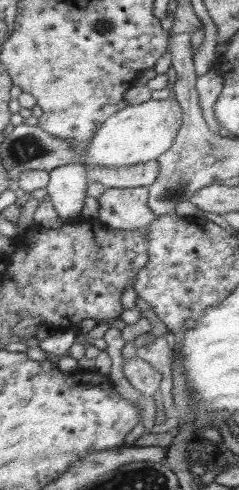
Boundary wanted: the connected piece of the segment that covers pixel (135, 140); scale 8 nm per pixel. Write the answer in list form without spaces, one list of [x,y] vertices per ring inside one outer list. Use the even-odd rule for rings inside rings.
[[[173,97],[151,99],[139,105],[128,105],[116,111],[98,127],[83,157],[86,169],[121,169],[157,160],[170,149],[182,124],[182,109]]]

